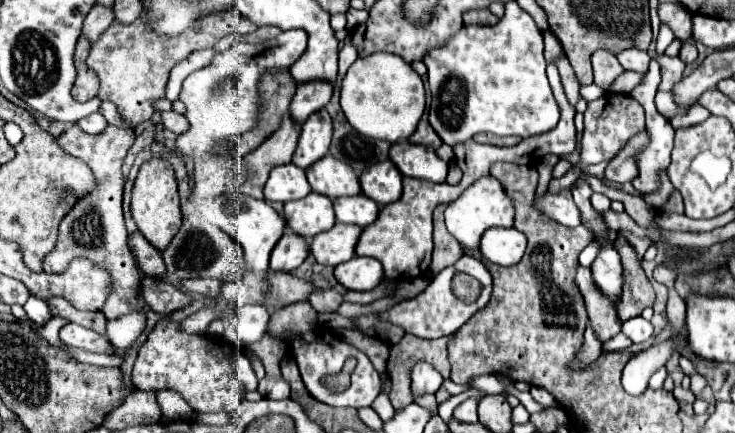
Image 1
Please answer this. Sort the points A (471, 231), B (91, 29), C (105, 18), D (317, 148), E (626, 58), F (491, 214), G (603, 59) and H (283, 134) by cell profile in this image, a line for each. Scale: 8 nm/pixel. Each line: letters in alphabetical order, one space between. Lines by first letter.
A F
B C
D
E
G
H

